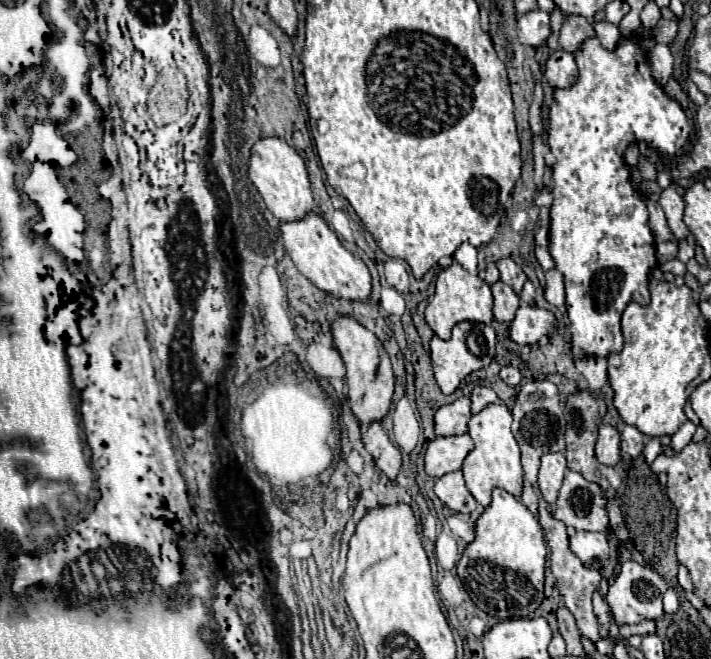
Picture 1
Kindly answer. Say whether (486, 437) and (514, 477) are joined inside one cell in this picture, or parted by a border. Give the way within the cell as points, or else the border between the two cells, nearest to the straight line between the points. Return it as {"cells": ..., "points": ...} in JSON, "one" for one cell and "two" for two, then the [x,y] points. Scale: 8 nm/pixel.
{"cells":"one","points":[[499,445],[507,475]]}

